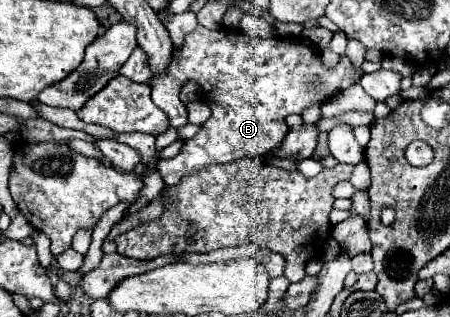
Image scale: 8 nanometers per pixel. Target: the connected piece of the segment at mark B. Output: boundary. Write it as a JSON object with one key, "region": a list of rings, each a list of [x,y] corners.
{"region":[[[199,25],[185,35],[181,47],[173,47],[167,69],[155,73],[149,81],[153,103],[161,109],[167,105],[167,87],[185,81],[195,81],[201,87],[201,99],[211,109],[211,117],[201,133],[185,141],[181,153],[173,159],[159,161],[165,185],[173,187],[183,177],[195,175],[209,165],[231,163],[277,149],[289,131],[285,123],[289,113],[305,111],[315,103],[321,105],[325,99],[331,101],[359,79],[361,73],[347,55],[329,67],[321,61],[321,55],[301,39],[259,39],[235,29],[207,29]]]}

